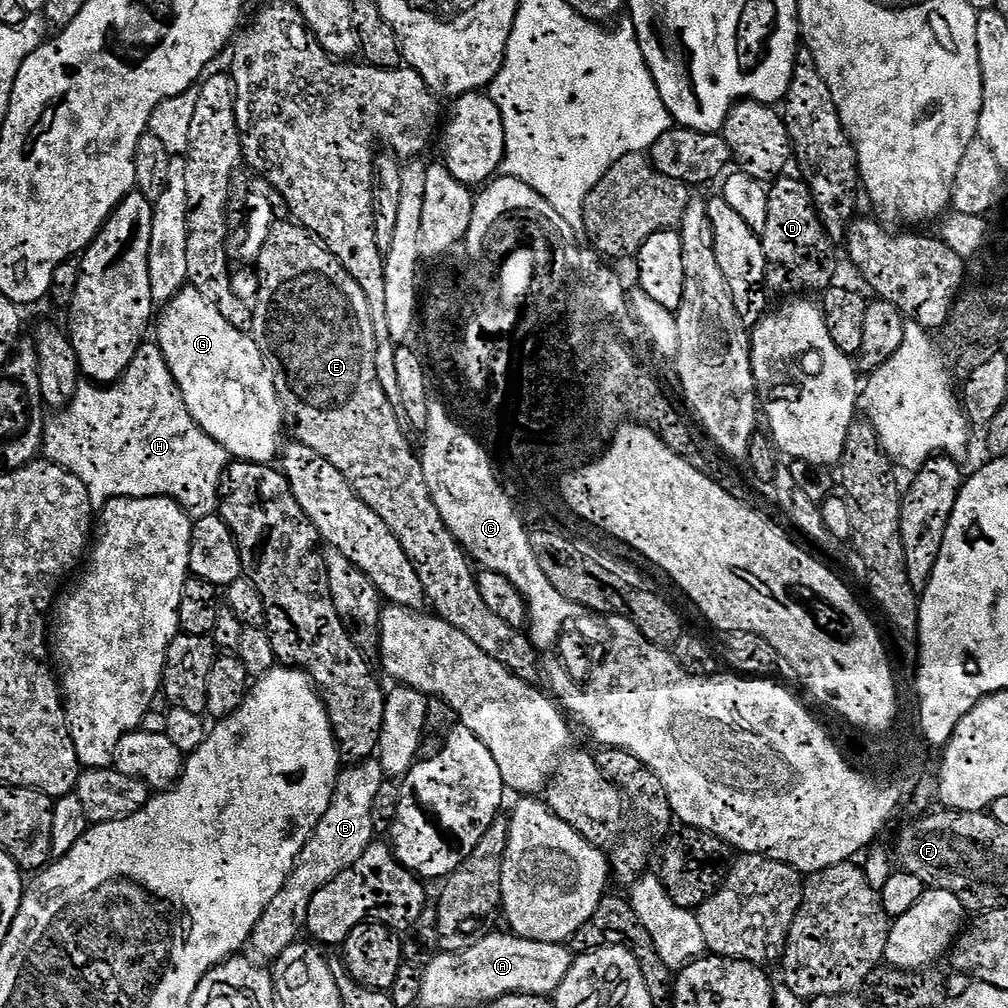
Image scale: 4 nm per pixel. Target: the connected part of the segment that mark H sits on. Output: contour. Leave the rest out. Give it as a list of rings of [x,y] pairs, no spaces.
[[[155,342],[141,343],[140,348],[134,354],[130,366],[126,369],[123,376],[115,384],[107,386],[97,386],[91,382],[84,382],[76,389],[72,395],[72,401],[68,403],[67,408],[57,411],[56,416],[47,421],[44,425],[44,439],[42,441],[42,456],[45,460],[64,468],[70,474],[74,474],[82,482],[82,486],[88,491],[88,496],[92,499],[93,505],[103,506],[110,500],[118,498],[142,498],[143,496],[167,496],[169,500],[175,500],[180,507],[188,513],[193,521],[202,519],[204,516],[211,516],[218,508],[218,489],[220,487],[220,478],[224,469],[230,463],[228,451],[222,446],[218,446],[209,438],[204,431],[190,418],[188,411],[180,401],[180,392],[176,389],[168,363],[160,350],[159,344]]]

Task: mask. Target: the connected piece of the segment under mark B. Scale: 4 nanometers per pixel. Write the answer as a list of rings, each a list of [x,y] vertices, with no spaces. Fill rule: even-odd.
[[[376,758],[353,763],[337,775],[336,786],[332,790],[332,801],[328,804],[326,814],[322,814],[318,826],[312,831],[312,836],[296,859],[296,865],[288,875],[288,880],[278,890],[270,906],[266,906],[262,918],[258,918],[250,938],[243,946],[242,956],[250,963],[257,964],[257,969],[264,970],[275,964],[282,950],[297,943],[299,936],[296,935],[305,927],[308,907],[314,894],[318,894],[322,886],[329,884],[338,874],[342,874],[342,870],[352,866],[369,844],[373,843],[372,803],[380,792],[380,783],[385,783],[385,780],[384,771]]]

